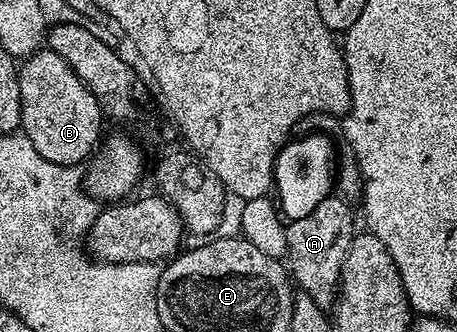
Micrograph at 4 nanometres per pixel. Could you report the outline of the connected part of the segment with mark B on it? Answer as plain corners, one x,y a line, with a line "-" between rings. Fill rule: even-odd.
40,49
22,60
19,88
22,134
33,141
33,149
37,149
45,161
61,166
79,165
83,158
86,160
96,150
95,142
105,122
104,111
95,100
94,93
57,53

